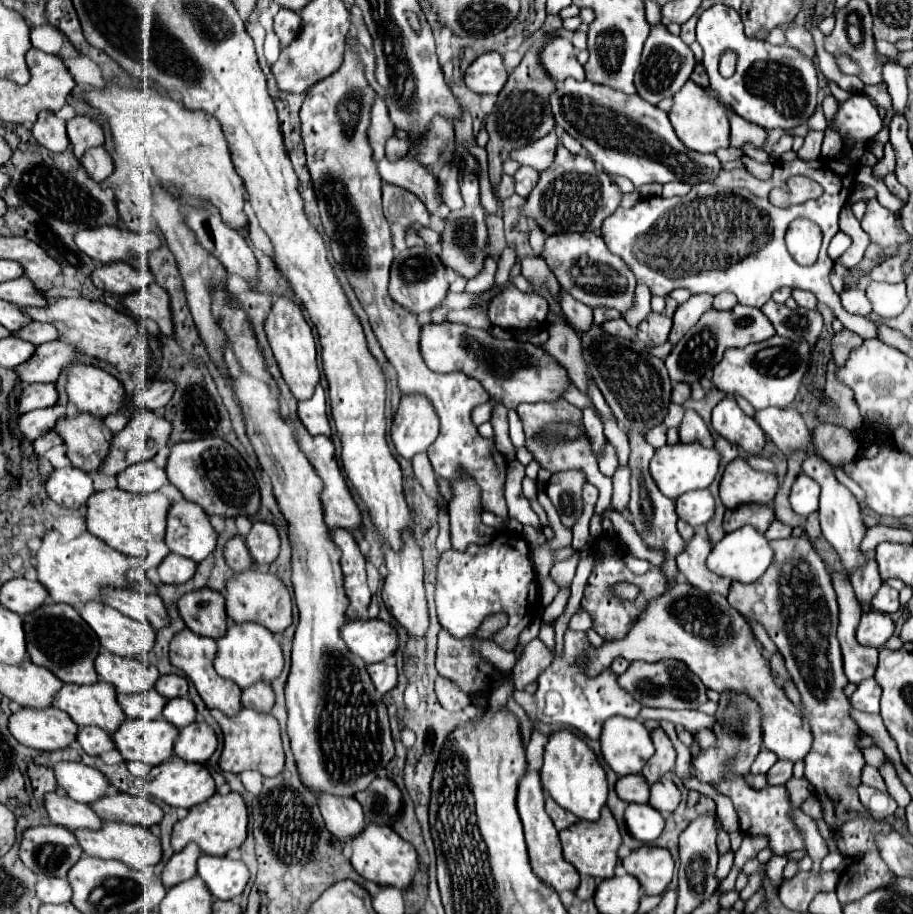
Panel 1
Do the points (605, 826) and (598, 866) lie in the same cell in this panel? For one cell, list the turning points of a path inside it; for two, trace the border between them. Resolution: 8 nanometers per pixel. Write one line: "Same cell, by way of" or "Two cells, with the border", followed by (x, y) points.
Same cell, by way of (594, 838)

